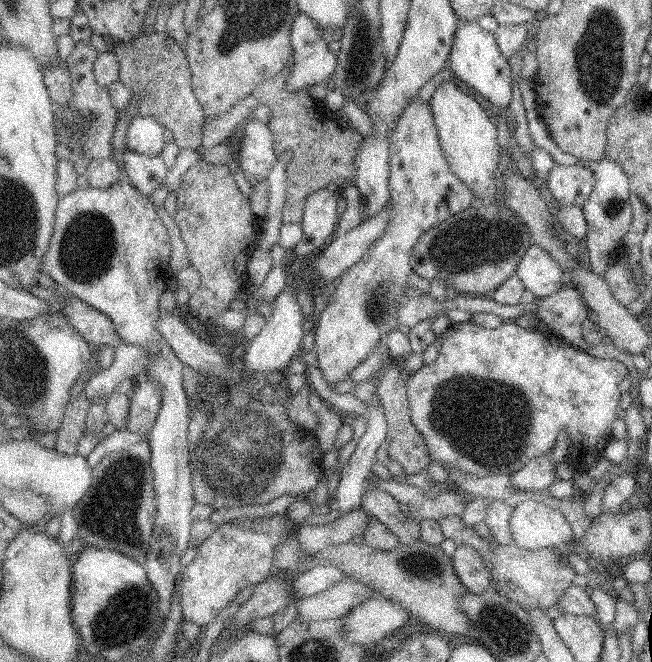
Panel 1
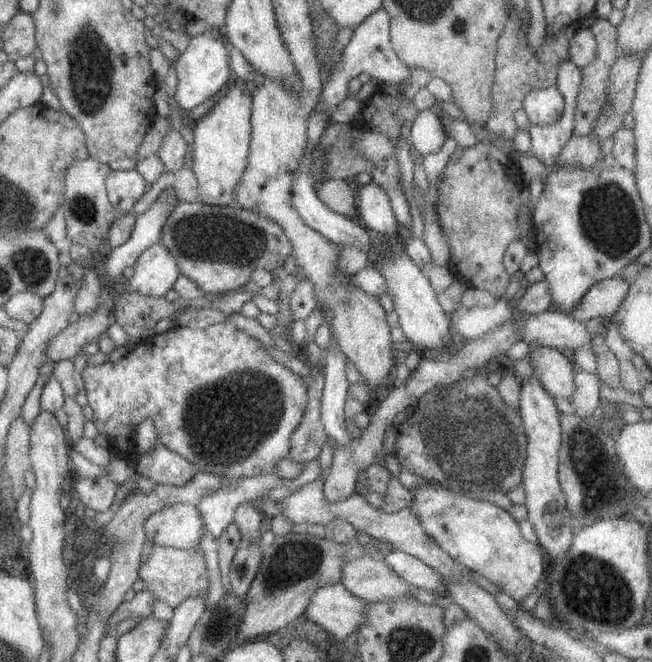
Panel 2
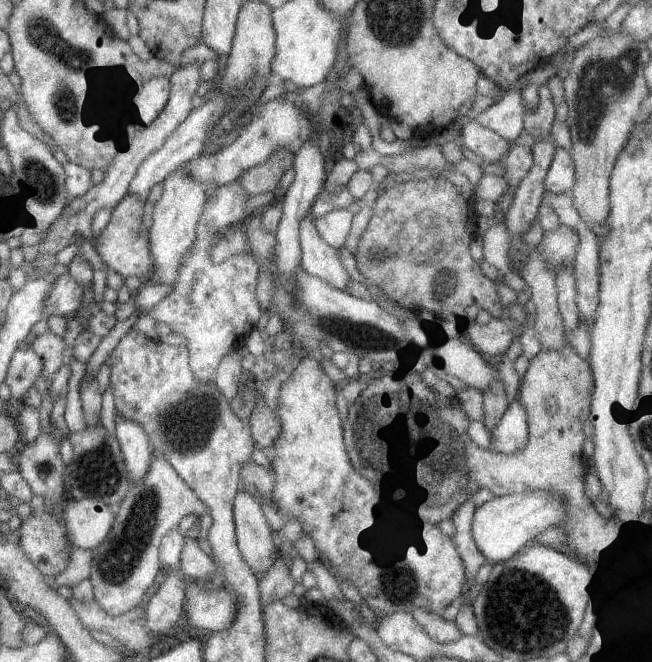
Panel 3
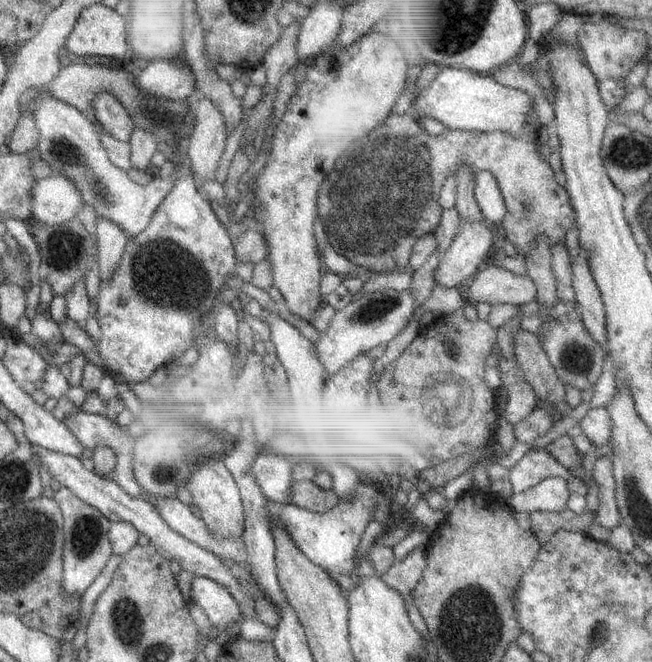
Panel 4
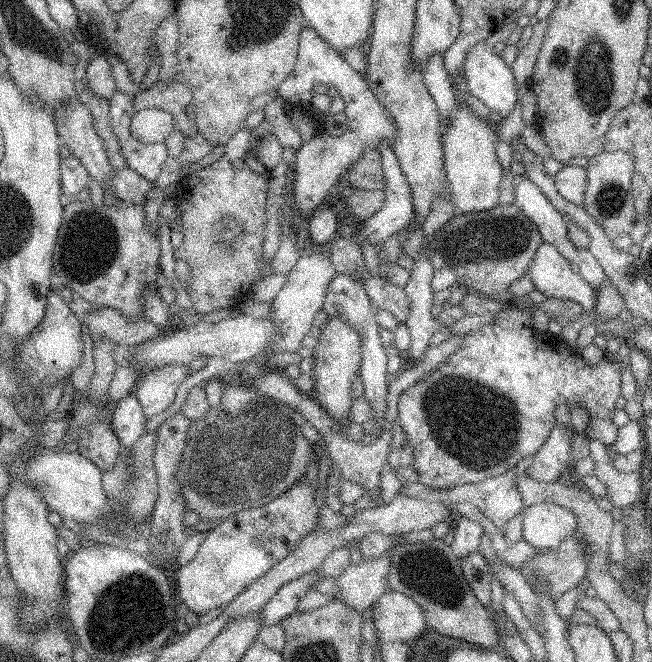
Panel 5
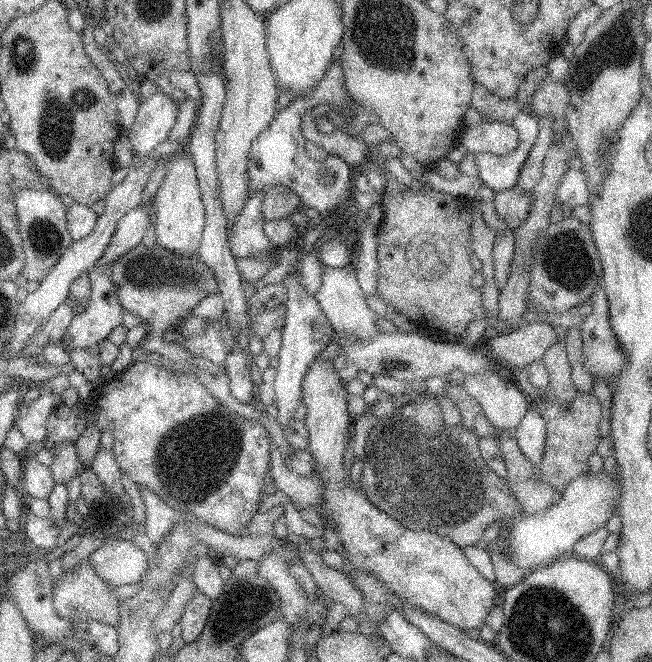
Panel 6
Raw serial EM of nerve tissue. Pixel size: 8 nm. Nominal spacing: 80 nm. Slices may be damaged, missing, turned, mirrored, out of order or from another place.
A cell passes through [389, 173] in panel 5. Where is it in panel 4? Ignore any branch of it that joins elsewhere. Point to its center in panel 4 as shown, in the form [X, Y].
[270, 471]

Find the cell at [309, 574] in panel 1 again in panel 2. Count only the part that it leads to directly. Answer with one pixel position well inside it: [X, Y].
[409, 569]

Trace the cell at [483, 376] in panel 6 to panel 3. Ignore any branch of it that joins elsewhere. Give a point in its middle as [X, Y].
[455, 357]

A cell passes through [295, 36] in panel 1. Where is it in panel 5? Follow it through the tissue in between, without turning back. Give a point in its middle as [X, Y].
[321, 165]

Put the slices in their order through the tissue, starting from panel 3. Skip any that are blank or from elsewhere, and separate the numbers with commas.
3, 4, 6, 5, 2, 1

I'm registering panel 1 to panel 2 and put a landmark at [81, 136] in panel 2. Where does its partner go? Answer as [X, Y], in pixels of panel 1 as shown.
[610, 130]

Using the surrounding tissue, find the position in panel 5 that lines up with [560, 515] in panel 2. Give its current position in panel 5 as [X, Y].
[156, 539]

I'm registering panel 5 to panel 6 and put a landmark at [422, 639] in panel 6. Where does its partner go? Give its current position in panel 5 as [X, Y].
[254, 617]

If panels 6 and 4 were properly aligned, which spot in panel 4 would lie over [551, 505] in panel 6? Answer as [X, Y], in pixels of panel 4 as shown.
[489, 126]

